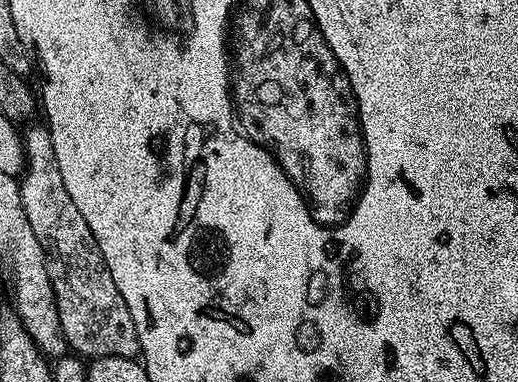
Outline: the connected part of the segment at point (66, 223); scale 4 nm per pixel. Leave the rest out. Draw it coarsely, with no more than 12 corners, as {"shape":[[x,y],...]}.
{"shape":[[22,133],[28,224],[67,346],[137,358],[136,323],[56,167]]}

